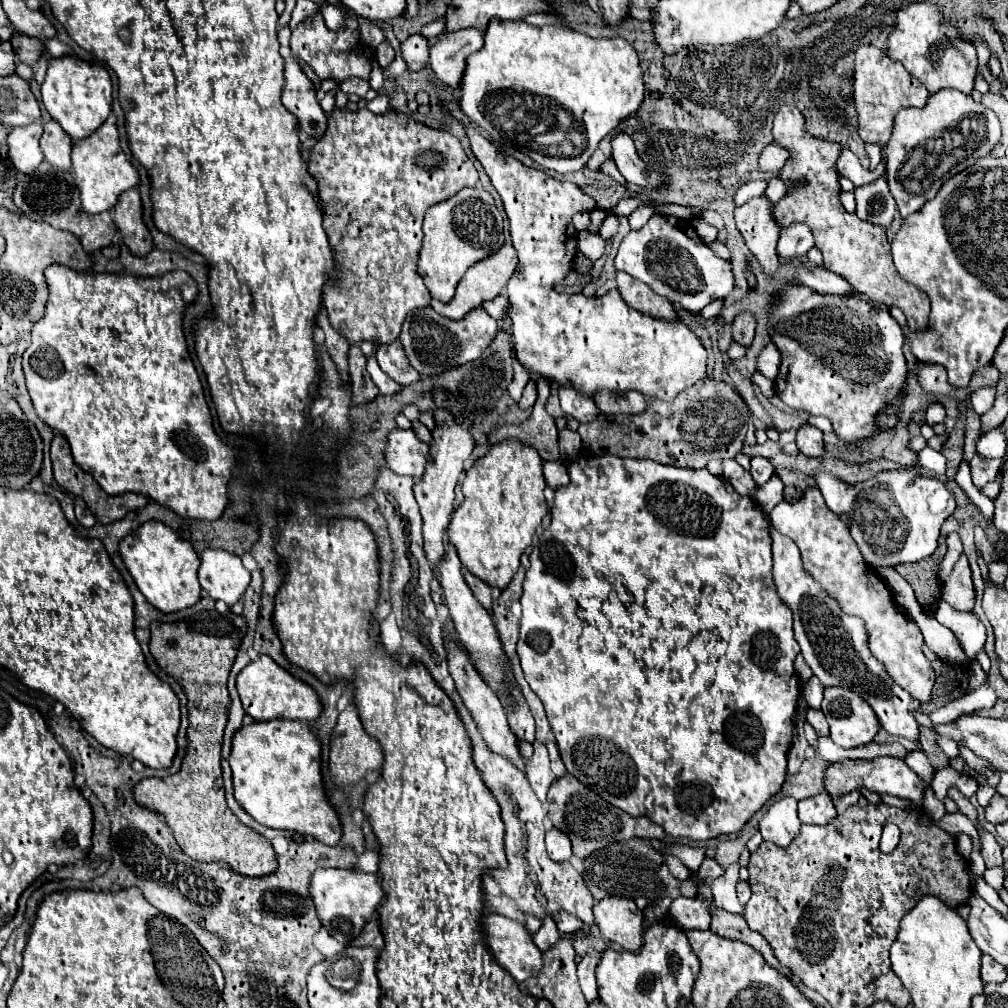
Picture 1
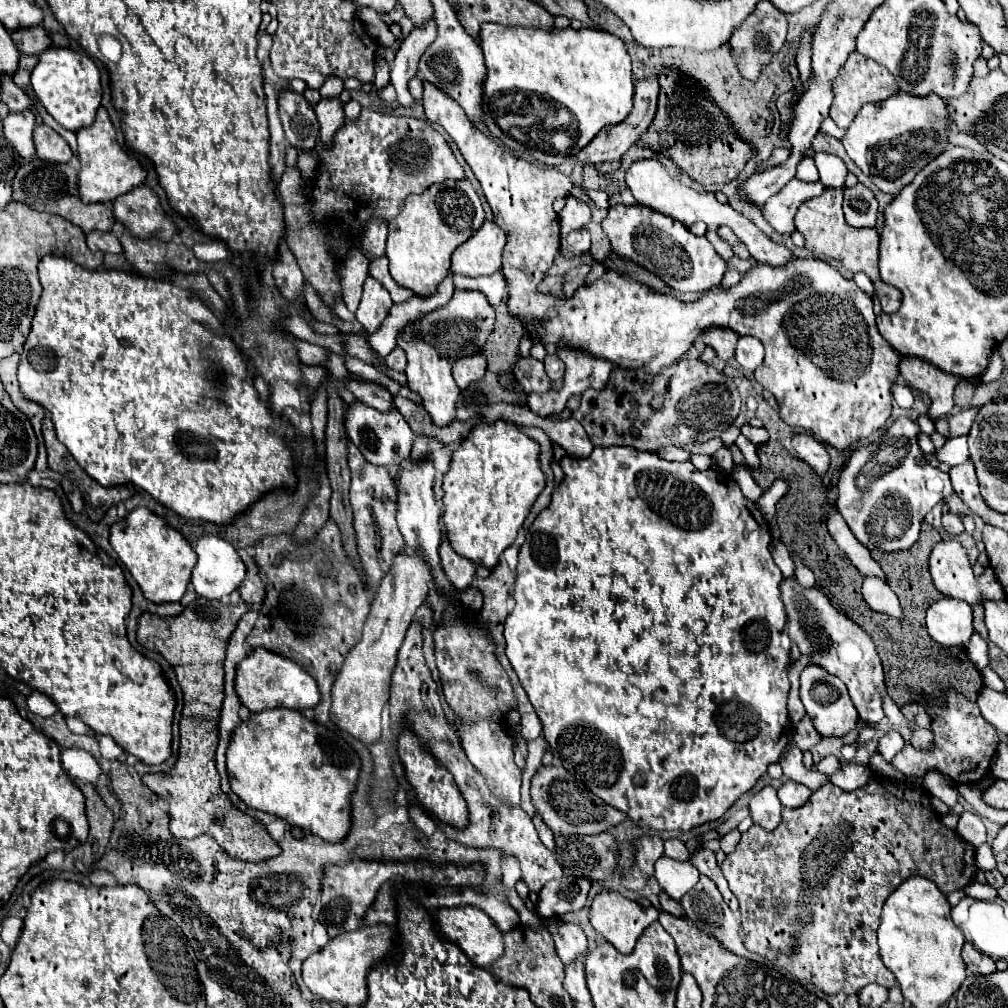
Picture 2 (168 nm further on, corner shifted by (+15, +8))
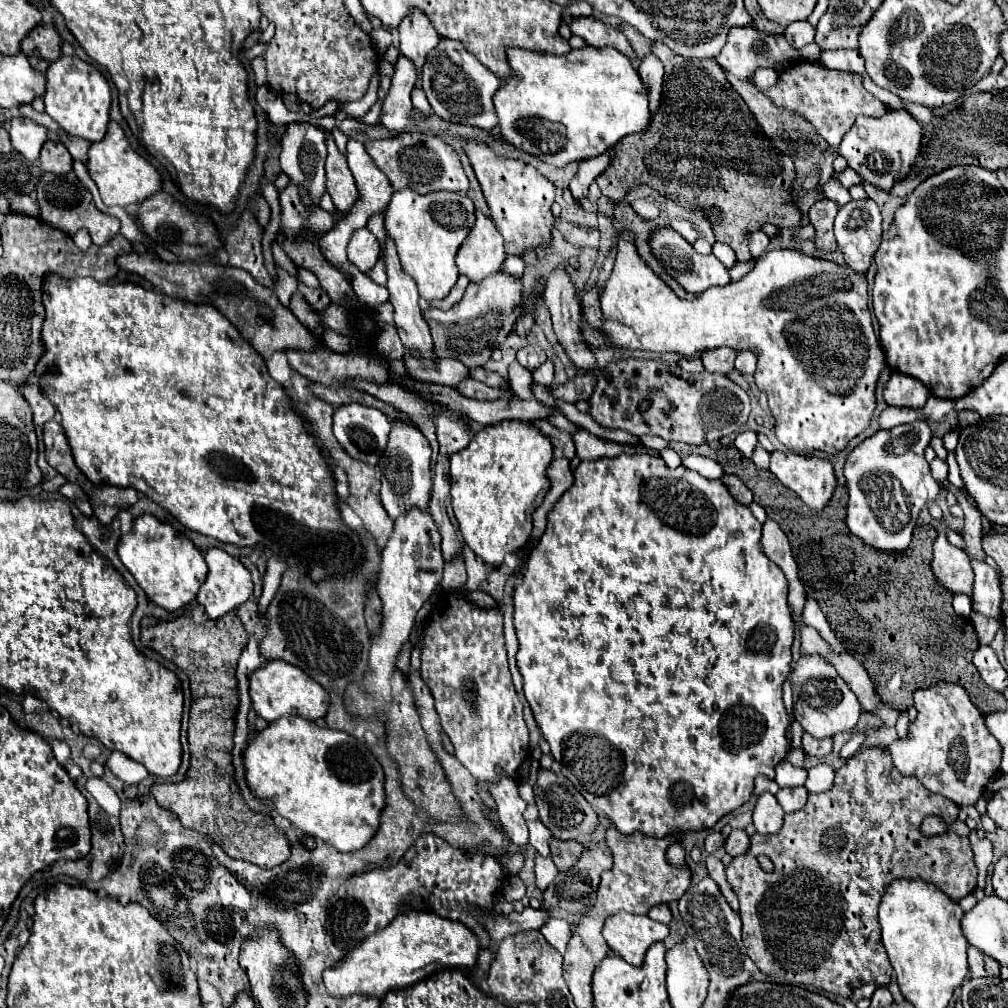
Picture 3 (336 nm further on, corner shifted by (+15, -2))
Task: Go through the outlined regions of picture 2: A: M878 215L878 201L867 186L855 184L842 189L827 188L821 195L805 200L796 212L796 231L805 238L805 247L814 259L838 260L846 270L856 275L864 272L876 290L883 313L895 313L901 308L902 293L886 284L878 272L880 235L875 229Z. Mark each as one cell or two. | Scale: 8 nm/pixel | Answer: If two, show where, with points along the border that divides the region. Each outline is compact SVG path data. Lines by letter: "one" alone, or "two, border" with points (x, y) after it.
A: two, border (842, 189), (841, 208), (845, 222), (849, 226), (874, 227)

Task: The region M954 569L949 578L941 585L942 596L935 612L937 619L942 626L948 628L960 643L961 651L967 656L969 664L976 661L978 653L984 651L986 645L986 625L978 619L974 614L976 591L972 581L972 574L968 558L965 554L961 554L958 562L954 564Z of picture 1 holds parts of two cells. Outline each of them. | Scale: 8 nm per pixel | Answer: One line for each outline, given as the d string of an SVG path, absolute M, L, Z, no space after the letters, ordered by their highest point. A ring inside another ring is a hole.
M961 554L949 578L941 585L942 596L955 610L972 612L975 607L976 591L968 558Z
M940 599L935 619L956 636L957 643L960 643L961 651L967 656L969 664L977 662L976 656L984 651L986 645L987 630L976 614L973 611L955 610L944 599Z

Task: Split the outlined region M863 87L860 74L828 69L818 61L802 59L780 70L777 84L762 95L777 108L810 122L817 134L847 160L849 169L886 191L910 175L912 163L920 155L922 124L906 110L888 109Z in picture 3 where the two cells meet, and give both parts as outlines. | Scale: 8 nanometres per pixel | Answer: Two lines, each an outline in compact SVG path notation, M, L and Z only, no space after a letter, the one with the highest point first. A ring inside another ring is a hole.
M802 59L793 61L788 69L780 70L777 84L762 95L767 96L777 108L810 122L821 138L838 148L859 115L879 118L888 112L888 107L863 87L860 74L828 69L818 61Z
M888 109L879 118L859 115L837 148L837 154L843 156L848 168L859 173L866 182L886 191L910 175L912 163L920 155L921 138L922 124L911 114L903 109Z

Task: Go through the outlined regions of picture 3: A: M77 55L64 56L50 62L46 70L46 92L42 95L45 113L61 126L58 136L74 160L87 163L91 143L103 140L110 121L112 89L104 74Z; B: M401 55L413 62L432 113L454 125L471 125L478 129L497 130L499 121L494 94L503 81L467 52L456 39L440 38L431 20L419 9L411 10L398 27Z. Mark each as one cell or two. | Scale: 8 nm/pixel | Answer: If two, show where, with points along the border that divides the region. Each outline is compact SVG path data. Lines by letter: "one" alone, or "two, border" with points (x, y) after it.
A: two, border (62, 130), (83, 138), (90, 143)
B: two, border (440, 38), (427, 55), (419, 76)

